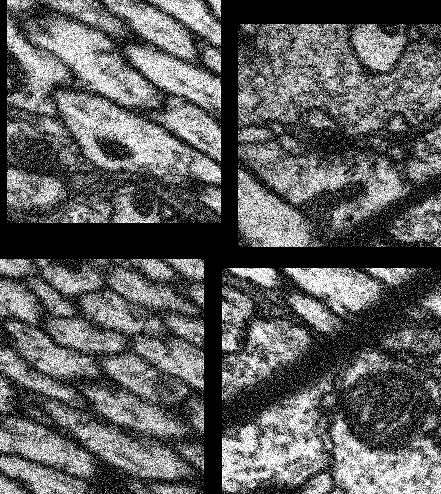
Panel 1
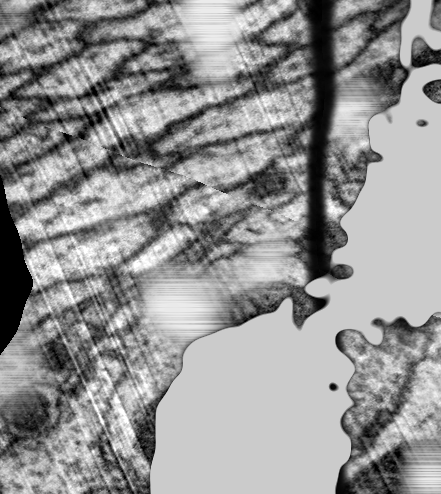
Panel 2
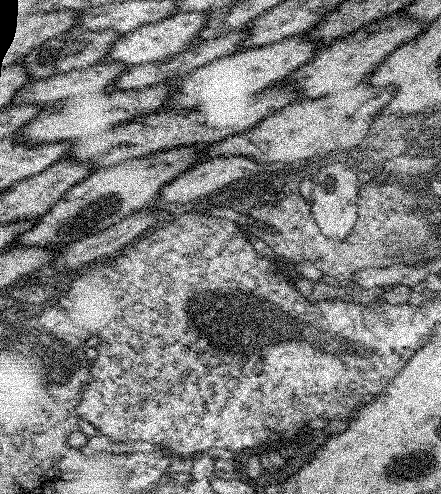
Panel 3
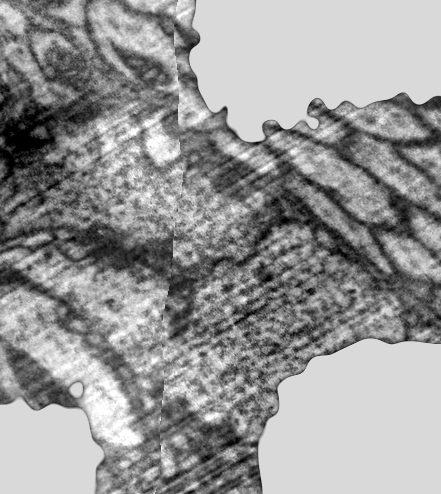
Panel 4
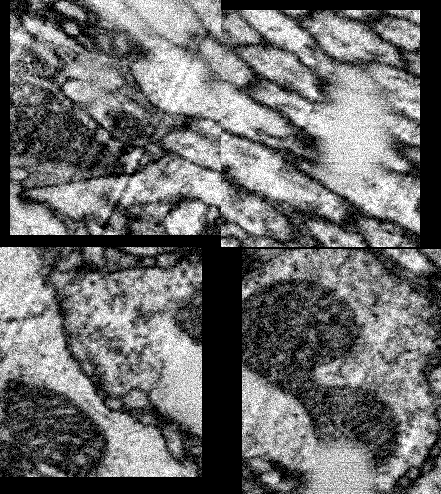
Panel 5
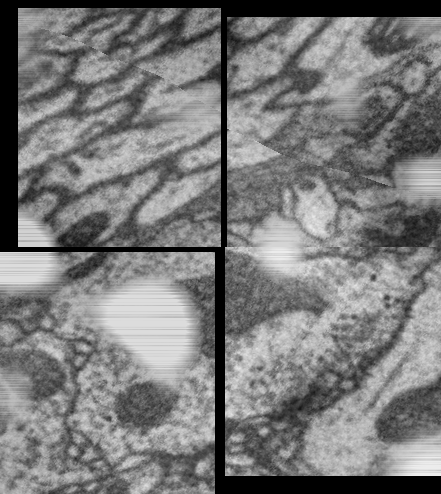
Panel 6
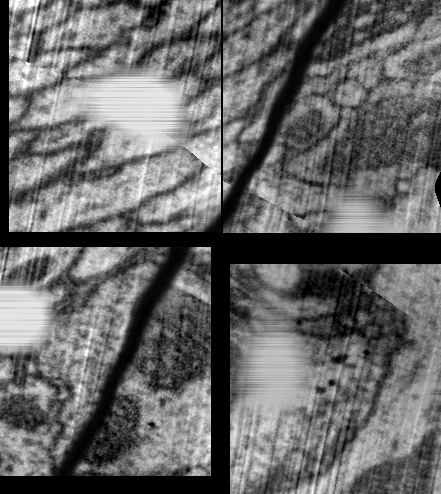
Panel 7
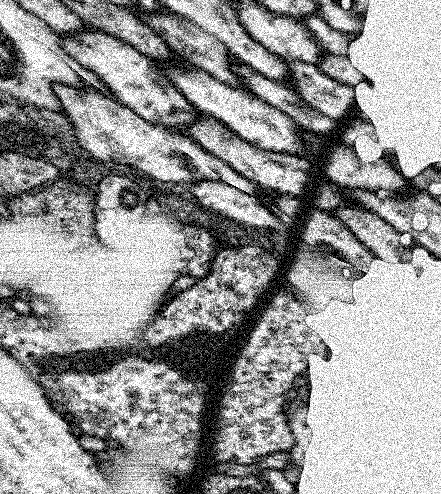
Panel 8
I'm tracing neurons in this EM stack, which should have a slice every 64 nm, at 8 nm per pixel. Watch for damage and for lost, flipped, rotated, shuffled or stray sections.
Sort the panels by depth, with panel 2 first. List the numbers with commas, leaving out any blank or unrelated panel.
2, 5, 7, 6, 3, 8, 1, 4

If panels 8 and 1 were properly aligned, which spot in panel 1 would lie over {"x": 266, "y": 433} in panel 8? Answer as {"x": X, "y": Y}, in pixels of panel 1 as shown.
{"x": 312, "y": 455}

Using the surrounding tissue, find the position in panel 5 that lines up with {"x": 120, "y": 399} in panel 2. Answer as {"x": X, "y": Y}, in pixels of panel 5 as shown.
{"x": 425, "y": 407}

